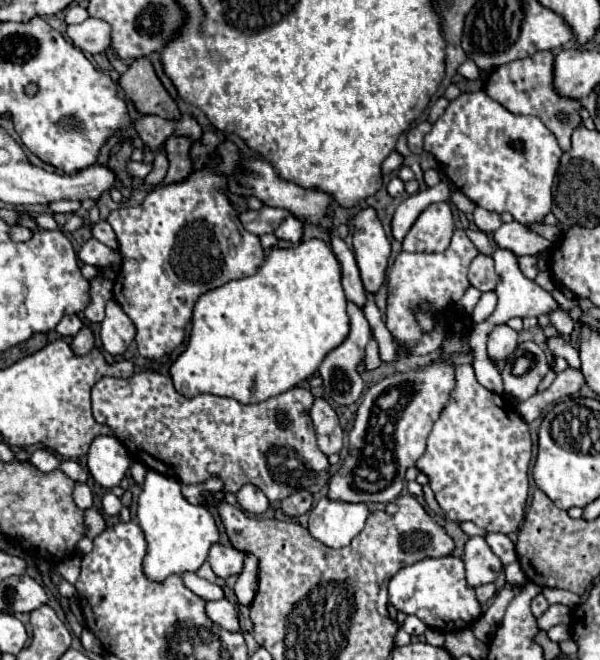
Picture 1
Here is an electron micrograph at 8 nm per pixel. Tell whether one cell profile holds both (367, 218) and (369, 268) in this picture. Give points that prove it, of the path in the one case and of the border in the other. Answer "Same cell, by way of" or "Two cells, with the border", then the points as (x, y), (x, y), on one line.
Same cell, by way of (378, 235)

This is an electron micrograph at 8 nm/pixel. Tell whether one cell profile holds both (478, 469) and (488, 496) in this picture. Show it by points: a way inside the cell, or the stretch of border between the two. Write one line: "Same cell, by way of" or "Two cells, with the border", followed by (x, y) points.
Same cell, by way of (490, 477), (487, 496)

